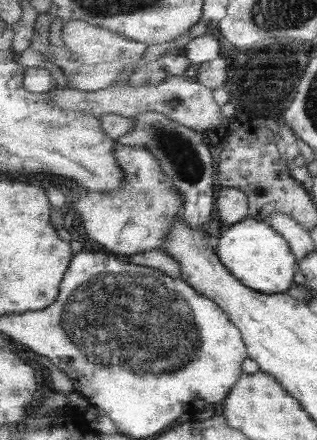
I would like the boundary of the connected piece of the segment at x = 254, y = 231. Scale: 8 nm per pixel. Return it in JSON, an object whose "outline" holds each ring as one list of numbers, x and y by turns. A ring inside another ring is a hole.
{"outline":[[249,217,232,225,220,238,217,253,221,261,233,271,233,275,255,291,269,295,281,294,296,285,295,275,297,275,299,259,293,253,289,241,269,221]]}

